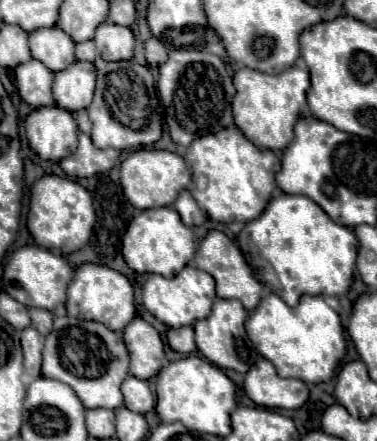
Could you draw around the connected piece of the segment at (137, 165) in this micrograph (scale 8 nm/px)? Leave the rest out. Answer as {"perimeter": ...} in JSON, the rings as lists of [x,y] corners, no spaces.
{"perimeter":[[[142,148],[132,152],[120,168],[120,186],[124,192],[124,198],[140,210],[148,208],[160,208],[160,206],[172,206],[178,192],[184,190],[192,180],[192,172],[186,166],[184,158],[166,152],[166,150],[154,150],[154,148]]]}

